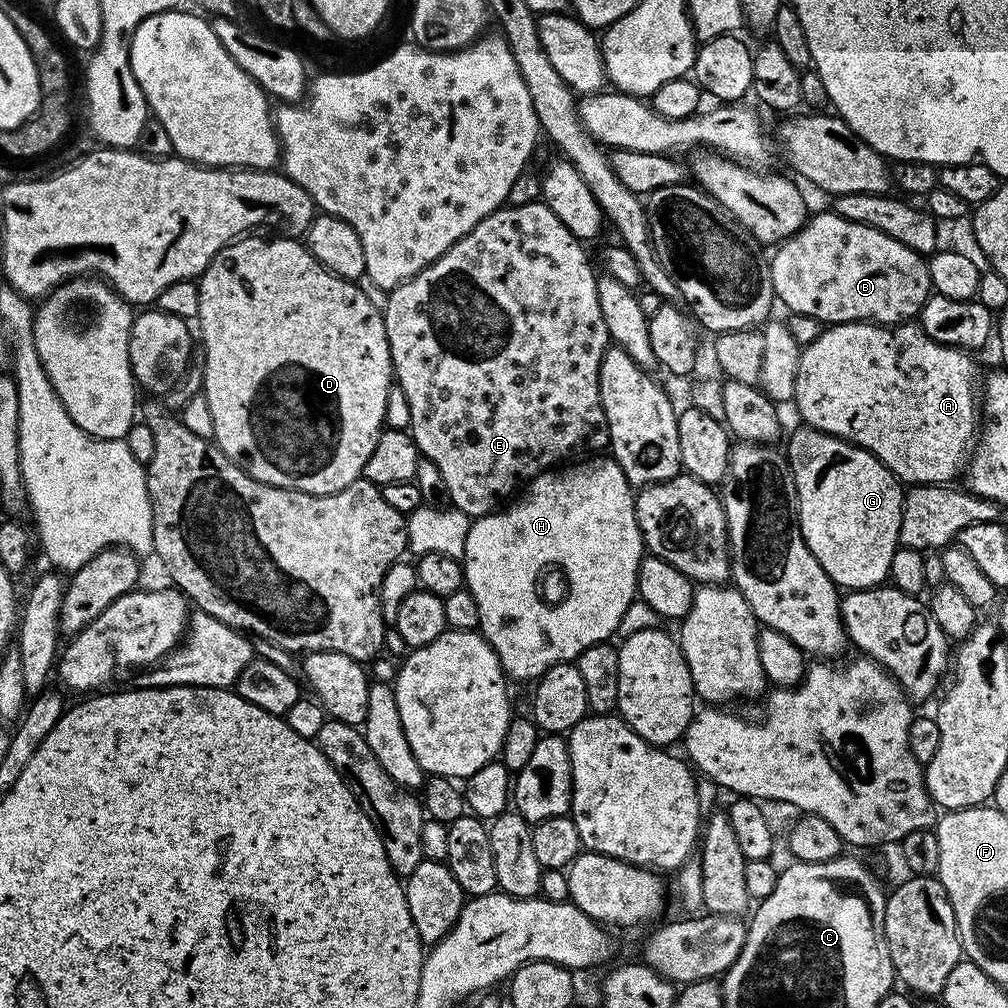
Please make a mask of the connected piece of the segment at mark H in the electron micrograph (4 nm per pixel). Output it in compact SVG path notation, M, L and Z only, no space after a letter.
M584 458L579 462L572 462L567 466L543 472L541 476L535 476L523 489L524 497L517 504L509 503L488 516L475 517L469 526L465 552L462 557L464 582L468 592L474 594L474 602L478 602L479 631L494 650L494 654L498 654L498 662L504 667L504 675L509 681L529 680L529 682L535 682L539 680L542 673L550 670L550 666L575 661L576 657L582 654L582 650L586 650L592 644L611 641L617 635L617 628L622 622L622 616L626 614L626 610L632 602L637 599L638 570L641 562L644 561L646 549L644 535L641 534L636 521L634 489L628 483L626 474L620 469L616 460L611 458L588 459L592 458Z

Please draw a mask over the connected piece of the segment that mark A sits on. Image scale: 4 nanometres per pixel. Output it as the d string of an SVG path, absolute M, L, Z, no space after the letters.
M857 322L854 324L834 324L825 327L814 342L803 345L800 361L798 362L798 376L794 382L794 405L800 411L800 416L805 425L816 428L831 436L839 436L842 440L851 440L860 448L865 448L870 454L877 456L896 479L905 485L914 484L948 484L956 475L961 475L966 461L970 456L970 449L978 436L978 376L976 380L976 364L963 348L951 348L934 342L924 333L919 323L905 322L895 326L873 324L871 322Z

